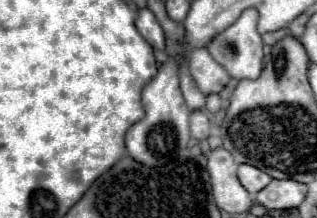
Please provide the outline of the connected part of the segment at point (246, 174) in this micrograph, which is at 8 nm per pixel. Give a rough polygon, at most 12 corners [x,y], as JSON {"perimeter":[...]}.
{"perimeter":[[250,164],[238,166],[238,178],[250,194],[272,180]]}

